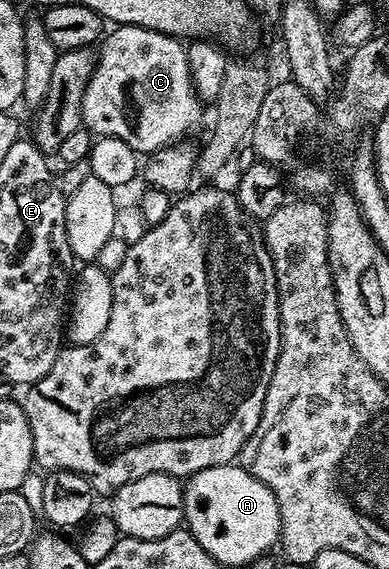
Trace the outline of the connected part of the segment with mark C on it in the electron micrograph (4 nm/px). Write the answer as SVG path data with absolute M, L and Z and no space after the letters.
M123 24L112 29L114 32L104 37L100 41L99 51L96 53L97 64L93 68L93 73L83 94L83 102L81 103L81 122L84 127L88 128L93 133L94 137L110 136L115 139L122 139L127 142L138 154L148 154L158 152L161 148L166 147L174 142L180 141L184 132L189 132L201 120L202 101L199 99L196 92L193 90L193 75L189 72L189 54L186 45L182 43L176 36L168 36L162 32L155 30L147 30L143 26L131 26Z

